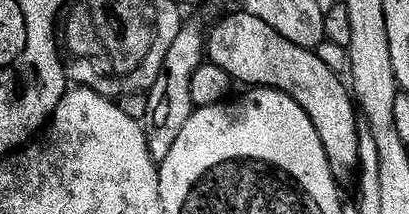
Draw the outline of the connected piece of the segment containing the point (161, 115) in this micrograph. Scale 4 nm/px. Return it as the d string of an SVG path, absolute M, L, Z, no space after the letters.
M185 19L180 25L174 42L170 42L170 50L166 50L166 58L162 58L162 70L158 78L146 90L146 114L142 121L146 146L152 159L159 162L166 158L170 146L174 146L174 138L178 138L178 130L190 118L194 107L190 98L190 74L198 70L198 66L206 60L206 28L196 20Z

